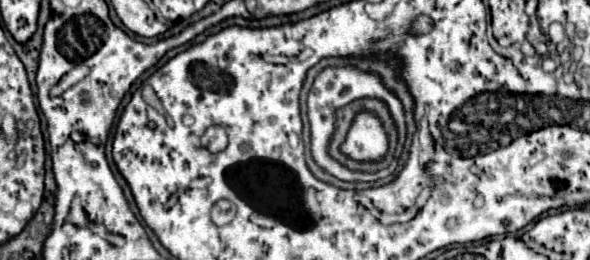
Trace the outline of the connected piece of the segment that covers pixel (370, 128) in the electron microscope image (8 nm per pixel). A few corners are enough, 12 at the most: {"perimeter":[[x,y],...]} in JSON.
{"perimeter":[[360,112],[340,150],[380,160],[388,136],[374,114]]}

